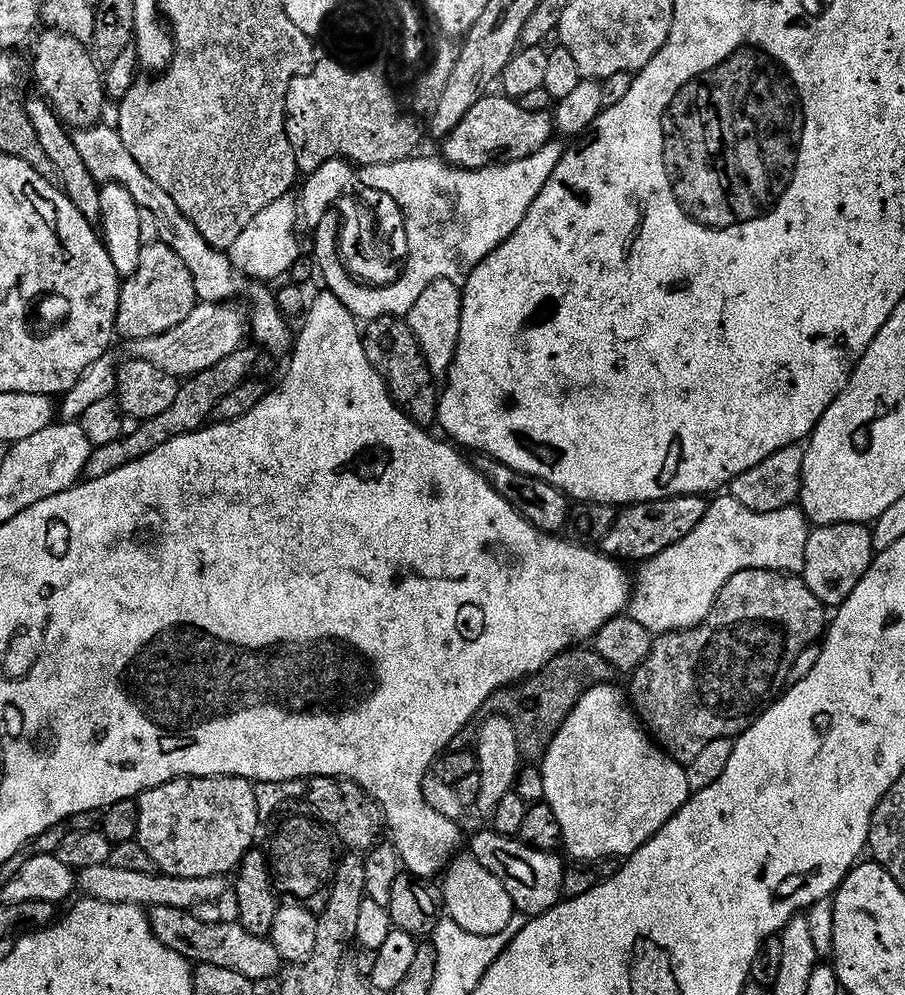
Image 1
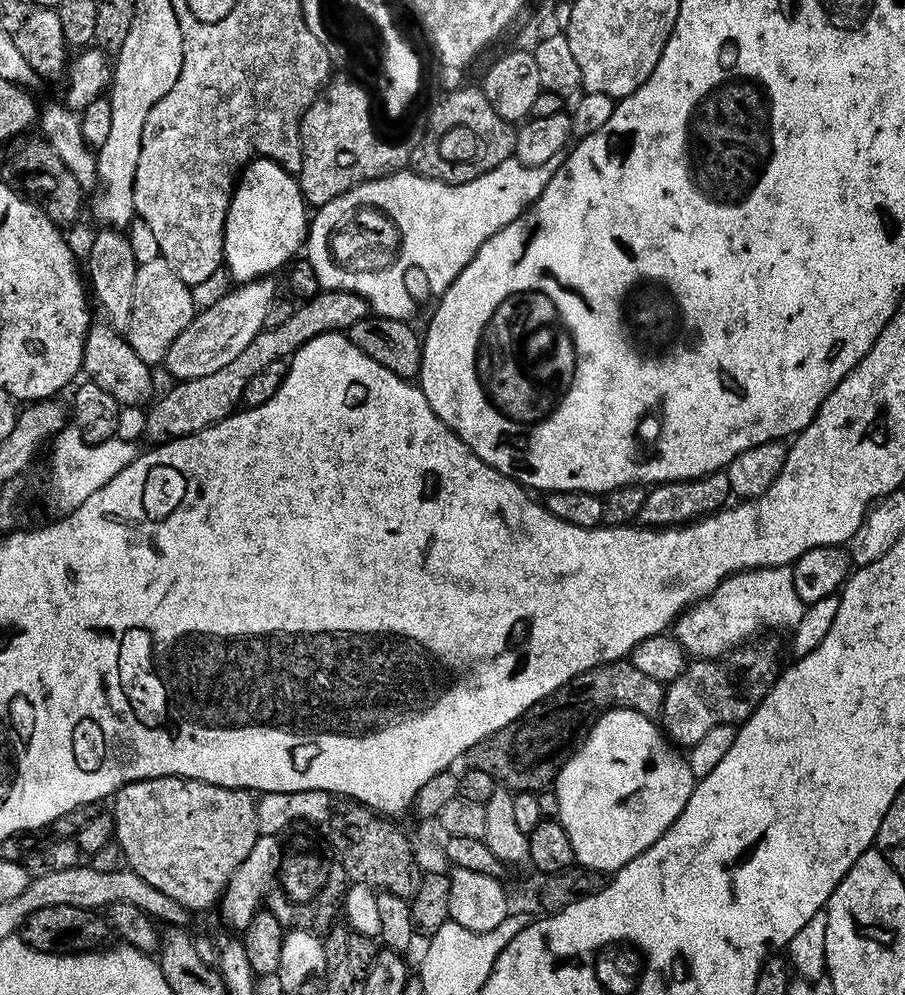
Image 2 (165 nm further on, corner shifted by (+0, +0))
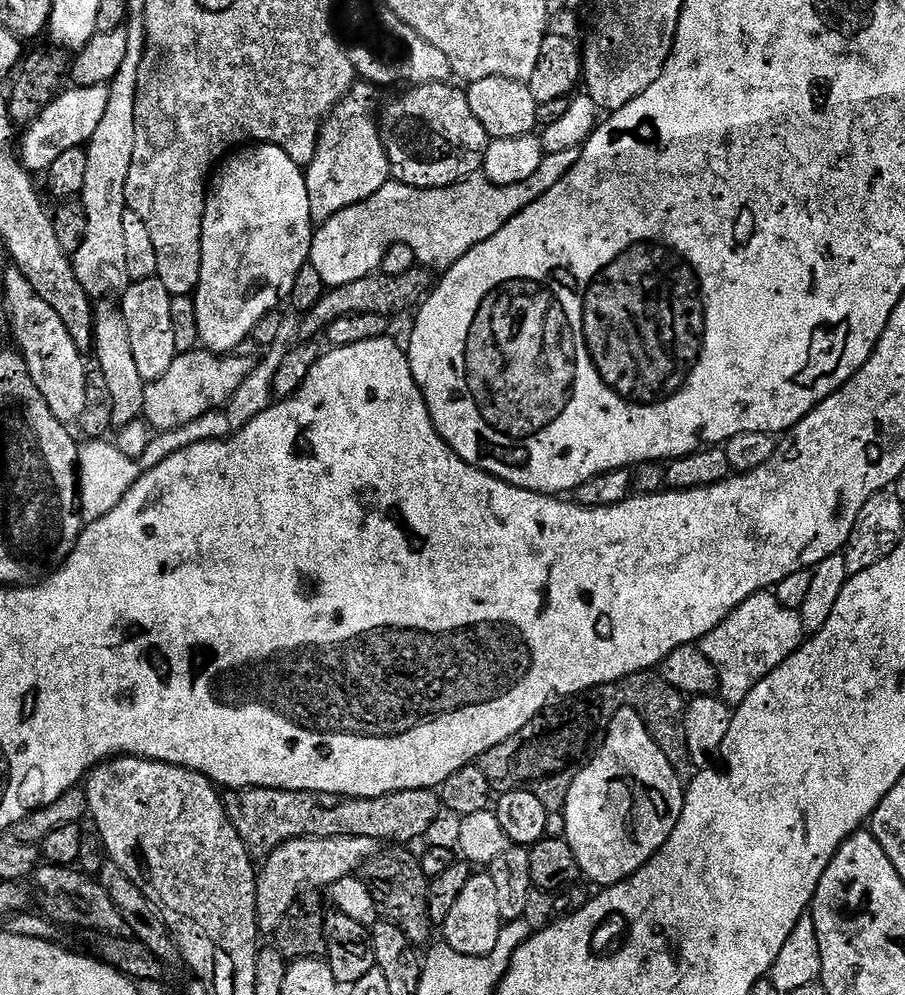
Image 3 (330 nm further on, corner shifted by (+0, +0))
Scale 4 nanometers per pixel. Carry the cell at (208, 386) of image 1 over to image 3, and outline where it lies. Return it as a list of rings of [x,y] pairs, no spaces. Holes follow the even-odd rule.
[[[423,266],[411,268],[401,276],[386,276],[373,274],[366,278],[348,280],[346,286],[327,289],[324,297],[312,308],[312,313],[304,316],[304,325],[301,328],[301,337],[316,338],[323,333],[338,318],[357,316],[358,314],[374,314],[385,318],[392,315],[400,316],[403,312],[411,313],[427,297],[434,287],[434,276],[429,269]]]

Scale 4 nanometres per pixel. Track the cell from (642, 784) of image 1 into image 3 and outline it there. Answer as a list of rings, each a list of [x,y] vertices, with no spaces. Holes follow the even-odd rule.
[[[621,706],[616,713],[611,713],[610,719],[606,724],[606,731],[602,737],[600,749],[596,751],[596,757],[593,758],[586,767],[578,774],[578,778],[574,778],[574,782],[568,791],[568,797],[562,809],[566,818],[566,839],[568,844],[574,850],[574,858],[578,858],[578,866],[581,873],[585,877],[588,876],[594,883],[600,884],[596,886],[611,886],[620,884],[633,876],[646,862],[650,862],[650,858],[654,858],[654,854],[658,854],[662,850],[662,846],[670,838],[670,834],[674,834],[674,826],[678,826],[678,818],[682,818],[682,810],[684,809],[684,793],[685,785],[680,785],[680,780],[676,777],[678,772],[677,765],[670,762],[670,758],[658,746],[658,742],[648,733],[648,728],[644,725],[644,720],[640,717],[639,712],[632,706]]]

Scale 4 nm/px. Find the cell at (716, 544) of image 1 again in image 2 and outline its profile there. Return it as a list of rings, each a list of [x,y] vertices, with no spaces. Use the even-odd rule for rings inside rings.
[[[759,568],[756,572],[741,572],[739,576],[731,576],[714,590],[712,595],[701,600],[699,604],[688,609],[674,625],[674,635],[689,657],[701,660],[719,660],[747,645],[763,628],[788,628],[794,630],[798,622],[802,622],[805,605],[798,598],[798,590],[794,587],[792,568]]]

